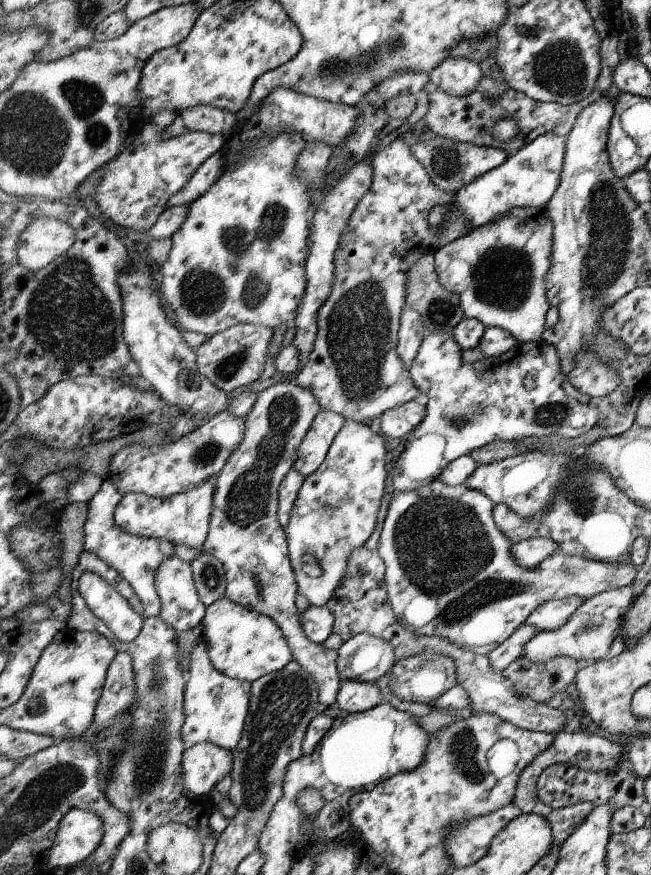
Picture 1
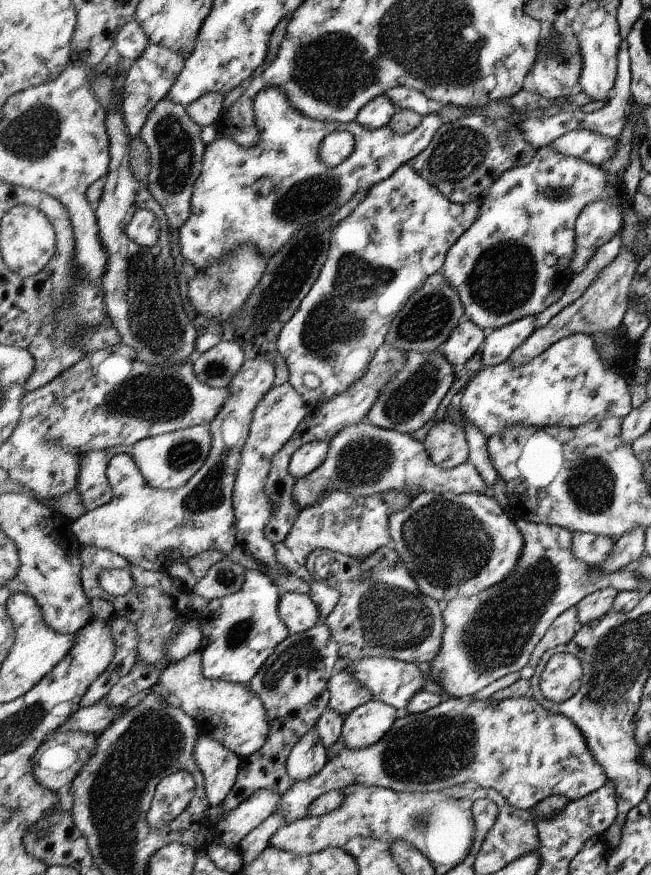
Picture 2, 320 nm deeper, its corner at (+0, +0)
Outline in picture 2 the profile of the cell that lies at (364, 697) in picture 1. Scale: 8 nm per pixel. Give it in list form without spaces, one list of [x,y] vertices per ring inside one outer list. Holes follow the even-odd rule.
[[[367,702],[345,716],[341,740],[352,750],[375,745],[392,728],[400,714],[397,708],[385,702]]]

